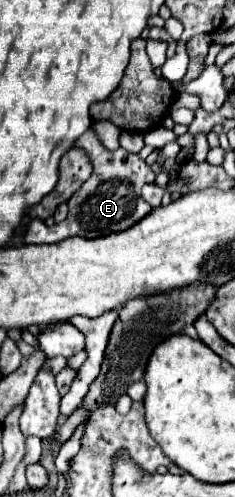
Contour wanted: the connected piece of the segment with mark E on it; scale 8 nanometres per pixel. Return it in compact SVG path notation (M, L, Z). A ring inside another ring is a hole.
M92 130L82 134L82 138L76 140L76 146L88 152L94 164L94 172L88 178L88 182L84 182L82 188L68 200L70 212L64 222L46 226L42 220L34 218L28 224L28 232L24 236L28 244L54 244L68 236L86 236L86 238L106 236L110 232L120 232L120 230L130 228L132 224L142 220L152 210L140 196L140 188L146 182L154 182L156 174L150 170L150 166L144 160L140 160L138 154L130 154L124 148L118 148L114 152L106 150L98 142Z

